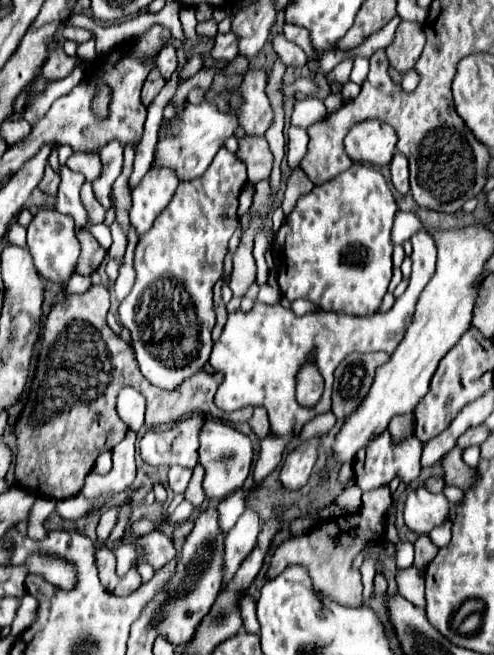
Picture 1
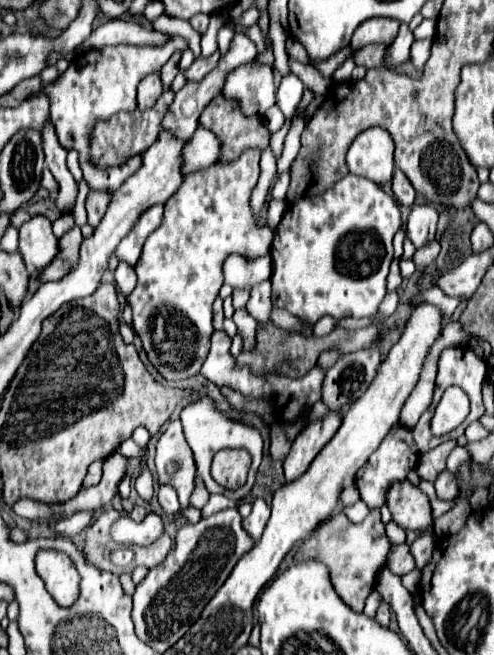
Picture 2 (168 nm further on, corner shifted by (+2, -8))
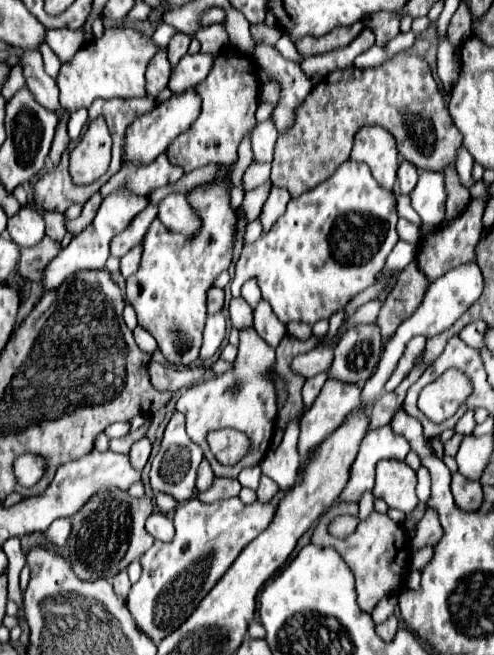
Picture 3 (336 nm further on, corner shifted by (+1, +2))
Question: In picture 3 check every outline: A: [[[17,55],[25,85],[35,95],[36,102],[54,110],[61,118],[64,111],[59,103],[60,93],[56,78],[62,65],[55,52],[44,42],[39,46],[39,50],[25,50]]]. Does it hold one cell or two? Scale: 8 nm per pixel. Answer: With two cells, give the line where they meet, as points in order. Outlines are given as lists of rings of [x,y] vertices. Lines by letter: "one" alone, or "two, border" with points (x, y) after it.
A: two, border (39, 50), (42, 68), (55, 81)

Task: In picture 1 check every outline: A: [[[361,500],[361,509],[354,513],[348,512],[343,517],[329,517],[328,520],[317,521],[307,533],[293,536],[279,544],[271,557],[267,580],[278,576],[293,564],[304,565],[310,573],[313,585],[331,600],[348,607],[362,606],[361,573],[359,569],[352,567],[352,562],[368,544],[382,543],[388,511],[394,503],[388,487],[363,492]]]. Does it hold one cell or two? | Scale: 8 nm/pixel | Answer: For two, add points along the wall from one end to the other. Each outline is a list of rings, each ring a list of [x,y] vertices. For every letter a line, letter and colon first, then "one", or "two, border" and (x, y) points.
A: one

